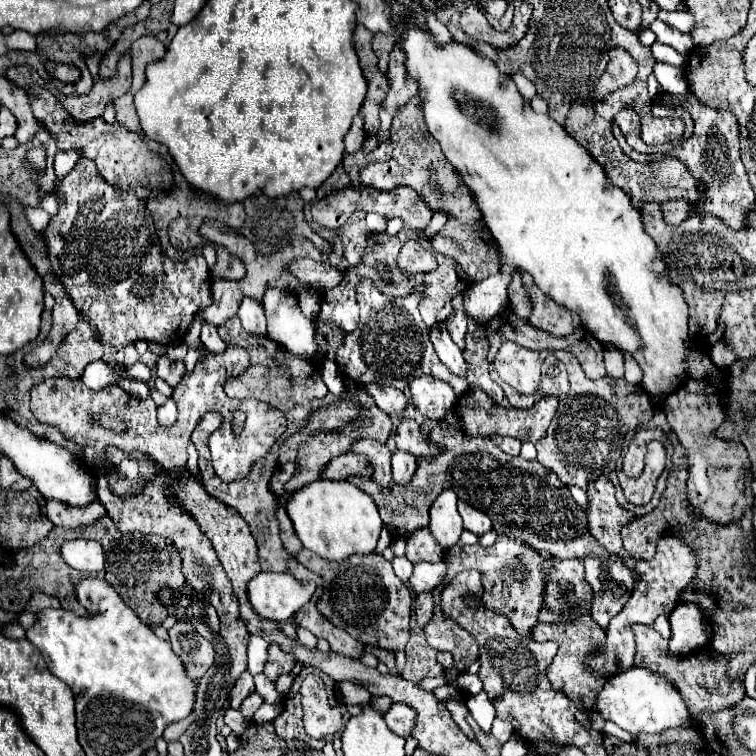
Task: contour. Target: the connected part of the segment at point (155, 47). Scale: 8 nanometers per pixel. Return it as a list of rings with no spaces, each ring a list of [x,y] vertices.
[[[142,36],[138,38],[132,48],[130,48],[130,56],[132,56],[132,82],[146,82],[144,76],[144,66],[148,66],[150,62],[158,62],[162,60],[166,54],[166,48],[162,42],[158,42],[152,36]]]

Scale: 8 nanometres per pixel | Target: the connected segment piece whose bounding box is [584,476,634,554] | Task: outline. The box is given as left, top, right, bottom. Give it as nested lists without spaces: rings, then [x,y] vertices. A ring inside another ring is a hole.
[[[606,476],[590,482],[586,494],[588,508],[584,512],[588,518],[588,532],[592,532],[596,542],[602,544],[608,554],[620,554],[620,526],[632,520],[634,514],[618,506],[614,496],[614,484]]]

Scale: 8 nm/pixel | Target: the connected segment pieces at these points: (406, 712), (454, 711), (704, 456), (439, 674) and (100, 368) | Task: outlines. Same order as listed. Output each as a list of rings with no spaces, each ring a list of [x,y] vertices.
[[[394,702],[392,708],[384,714],[384,720],[388,724],[388,728],[402,736],[402,738],[408,738],[412,728],[414,728],[414,720],[416,720],[416,712],[406,706],[406,704],[400,704],[400,702]]]
[[[460,698],[460,700],[446,700],[446,706],[448,706],[448,710],[450,710],[450,714],[452,714],[454,722],[460,726],[460,730],[462,730],[466,736],[474,736],[474,732],[472,732],[470,724],[466,722],[468,708],[466,708],[464,698]]]
[[[708,388],[708,392],[682,392],[680,396],[674,392],[664,400],[662,410],[688,456],[686,496],[690,508],[696,516],[712,524],[730,524],[734,520],[740,520],[744,512],[754,506],[754,476],[750,470],[750,458],[746,448],[736,440],[716,438],[716,430],[720,428],[724,416],[718,404],[718,396],[712,394],[712,388]]]
[[[440,664],[430,668],[428,676],[422,680],[422,686],[426,686],[426,690],[430,690],[430,692],[436,690],[438,686],[444,686],[444,684],[448,684],[448,676]]]
[[[96,360],[96,362],[88,364],[86,370],[84,370],[84,374],[82,374],[82,382],[84,382],[90,390],[102,390],[102,388],[106,388],[106,386],[114,386],[116,380],[120,380],[120,378],[128,378],[128,374],[126,374],[126,372],[124,372],[124,374],[114,372],[114,368],[108,366],[108,364],[102,362],[102,360]]]

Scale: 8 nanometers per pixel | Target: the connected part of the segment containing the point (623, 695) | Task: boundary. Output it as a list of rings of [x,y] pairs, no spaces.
[[[630,668],[626,672],[620,672],[604,684],[604,690],[600,692],[596,700],[596,712],[618,724],[622,730],[638,736],[638,734],[660,734],[670,728],[680,728],[684,724],[690,724],[694,730],[702,732],[702,726],[696,722],[696,718],[690,716],[682,694],[666,680],[666,676],[650,670],[650,668]]]

